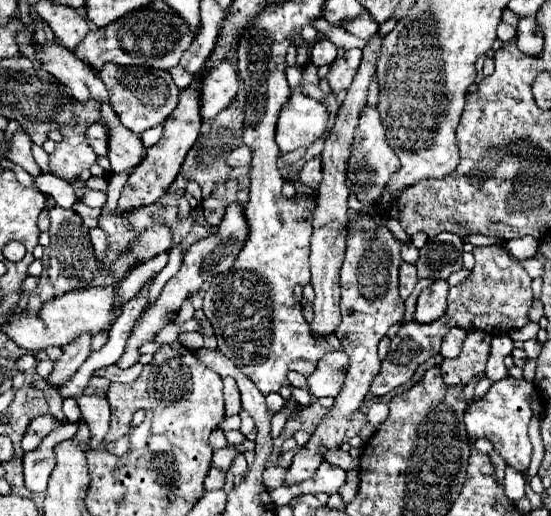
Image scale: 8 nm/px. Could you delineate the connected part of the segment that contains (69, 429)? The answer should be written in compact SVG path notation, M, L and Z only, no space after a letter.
M67 423L55 428L44 439L37 450L25 452L23 456L23 476L25 488L31 492L45 492L47 480L55 468L55 452L53 446L61 440L72 438L78 431L77 423Z

